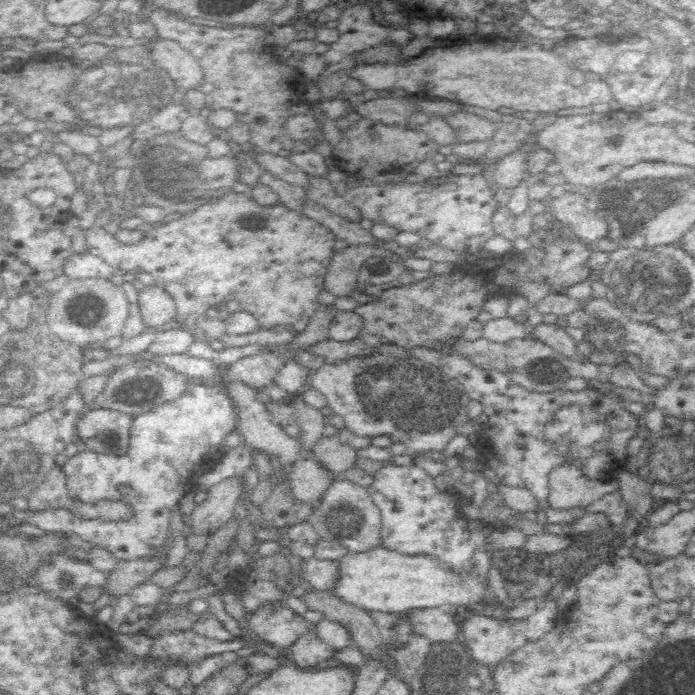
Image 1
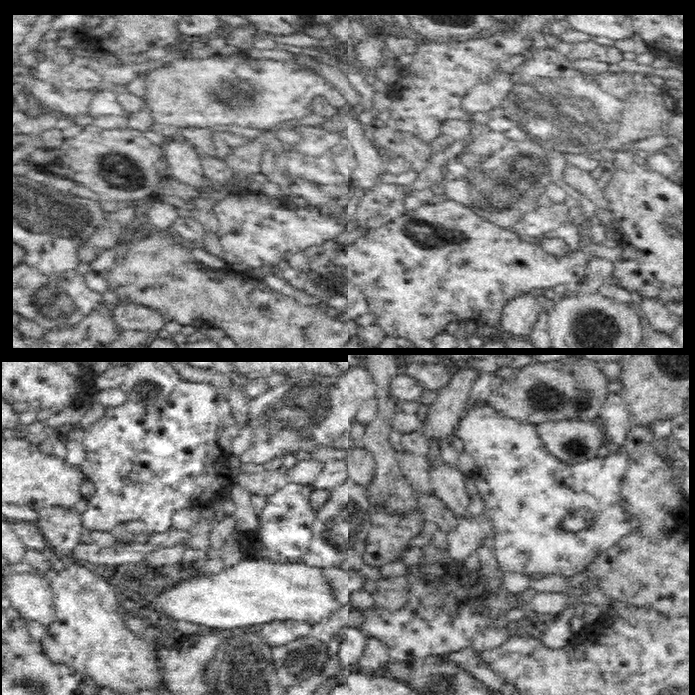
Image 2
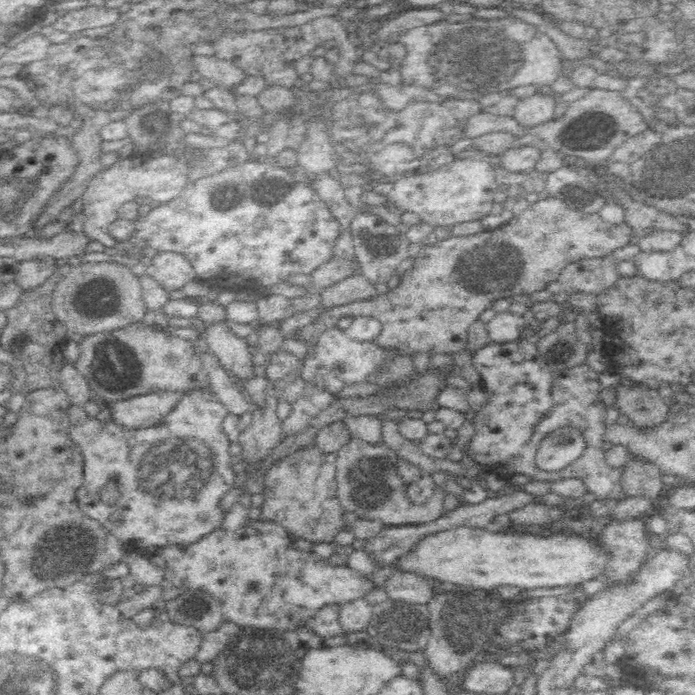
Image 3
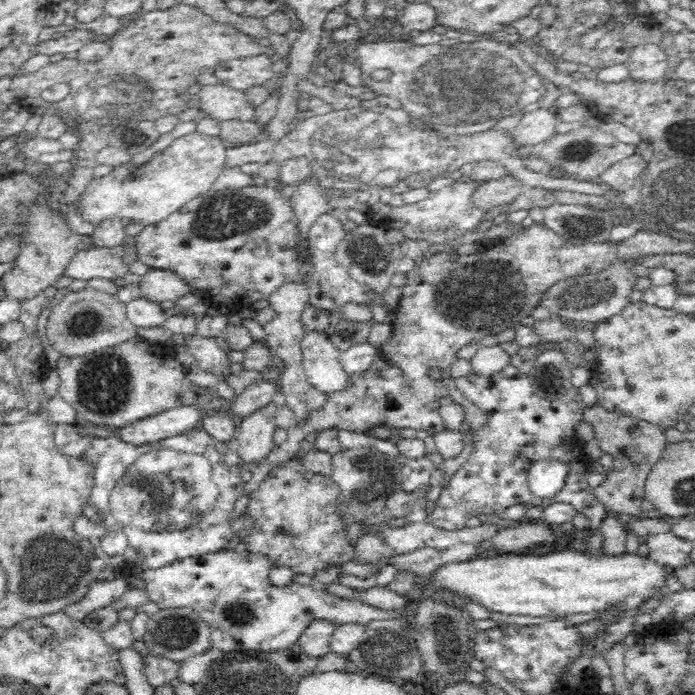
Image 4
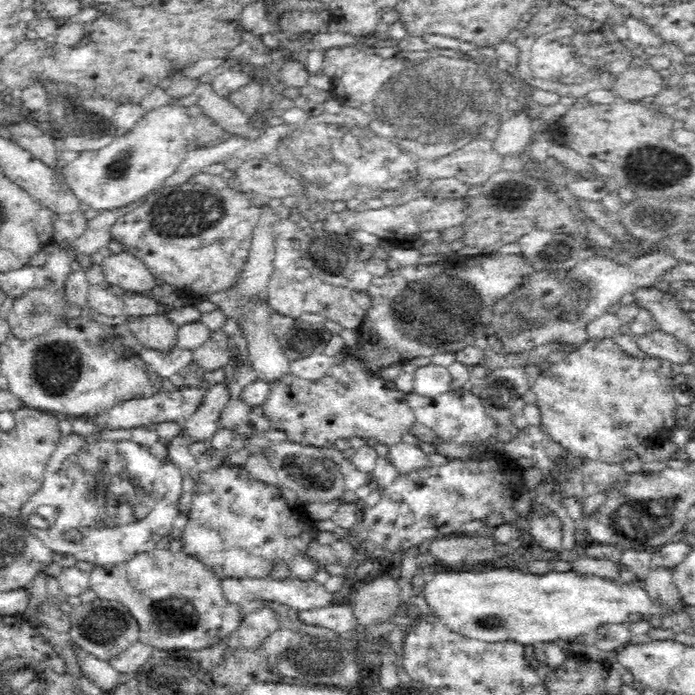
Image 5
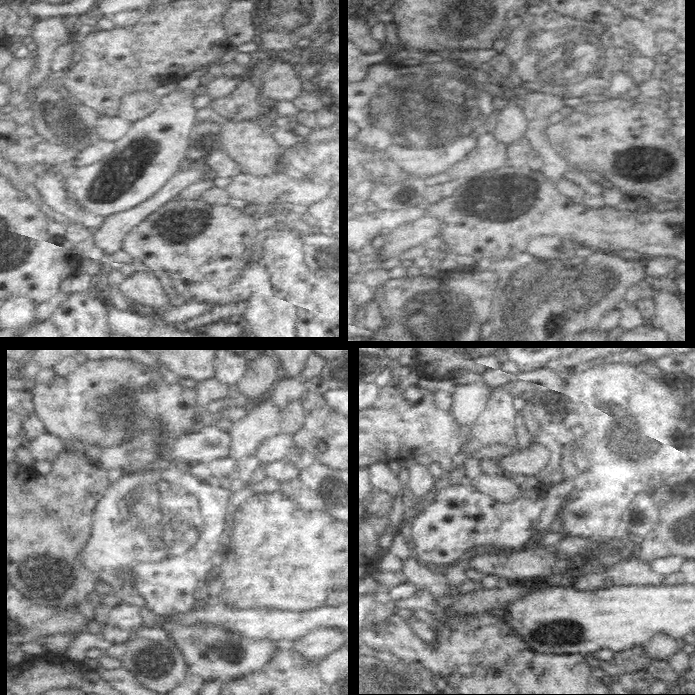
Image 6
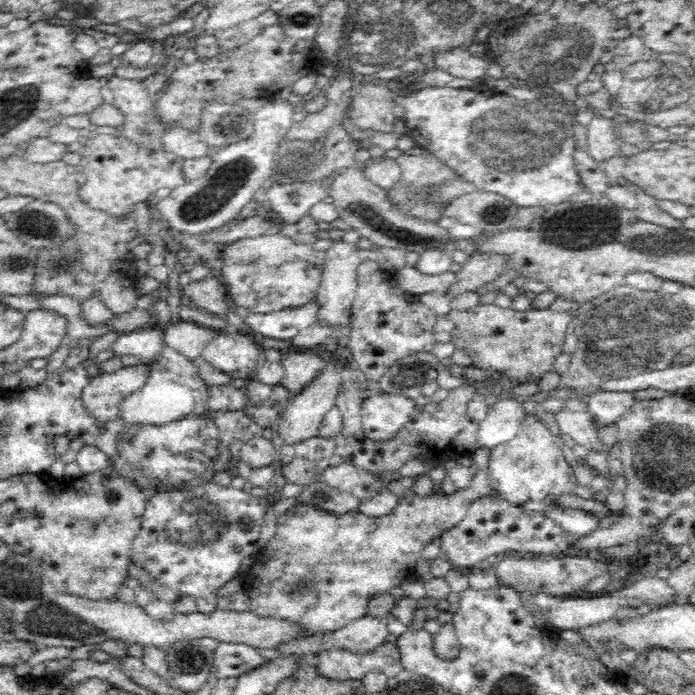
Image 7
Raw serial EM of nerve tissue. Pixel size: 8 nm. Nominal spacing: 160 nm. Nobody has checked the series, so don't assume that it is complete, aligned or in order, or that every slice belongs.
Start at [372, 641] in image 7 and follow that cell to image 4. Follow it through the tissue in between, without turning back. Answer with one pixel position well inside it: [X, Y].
[315, 642]

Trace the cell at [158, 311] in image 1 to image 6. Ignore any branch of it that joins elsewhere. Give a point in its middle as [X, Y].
[143, 287]

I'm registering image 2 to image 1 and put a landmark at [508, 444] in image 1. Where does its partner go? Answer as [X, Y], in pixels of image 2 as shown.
[187, 458]

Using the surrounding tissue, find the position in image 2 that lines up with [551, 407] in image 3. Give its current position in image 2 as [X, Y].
[154, 446]

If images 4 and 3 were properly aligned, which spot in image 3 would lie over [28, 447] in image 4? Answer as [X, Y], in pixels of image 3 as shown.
[38, 426]

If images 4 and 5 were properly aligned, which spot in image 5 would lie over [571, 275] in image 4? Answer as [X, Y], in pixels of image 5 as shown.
[530, 294]

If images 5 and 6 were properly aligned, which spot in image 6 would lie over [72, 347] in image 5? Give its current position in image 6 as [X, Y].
[115, 384]

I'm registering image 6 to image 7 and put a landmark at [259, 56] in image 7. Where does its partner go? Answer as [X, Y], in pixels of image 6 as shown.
[167, 34]

